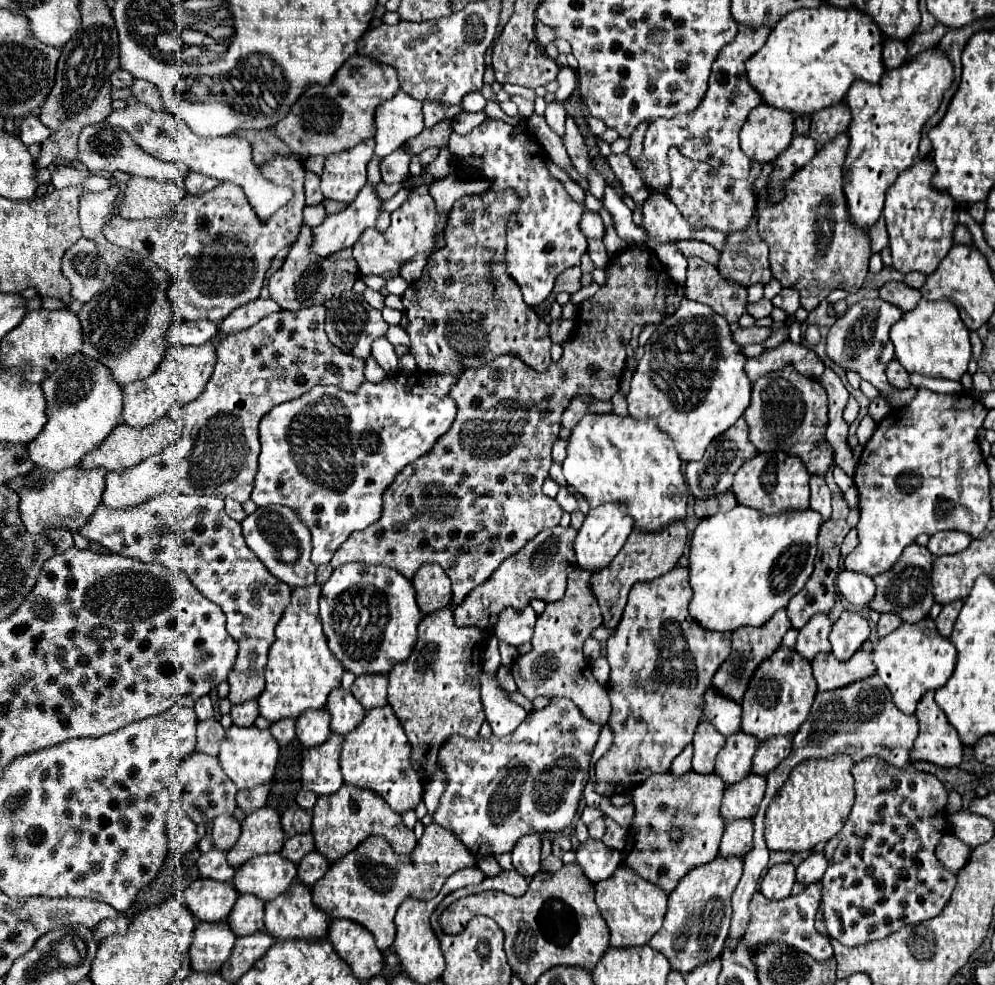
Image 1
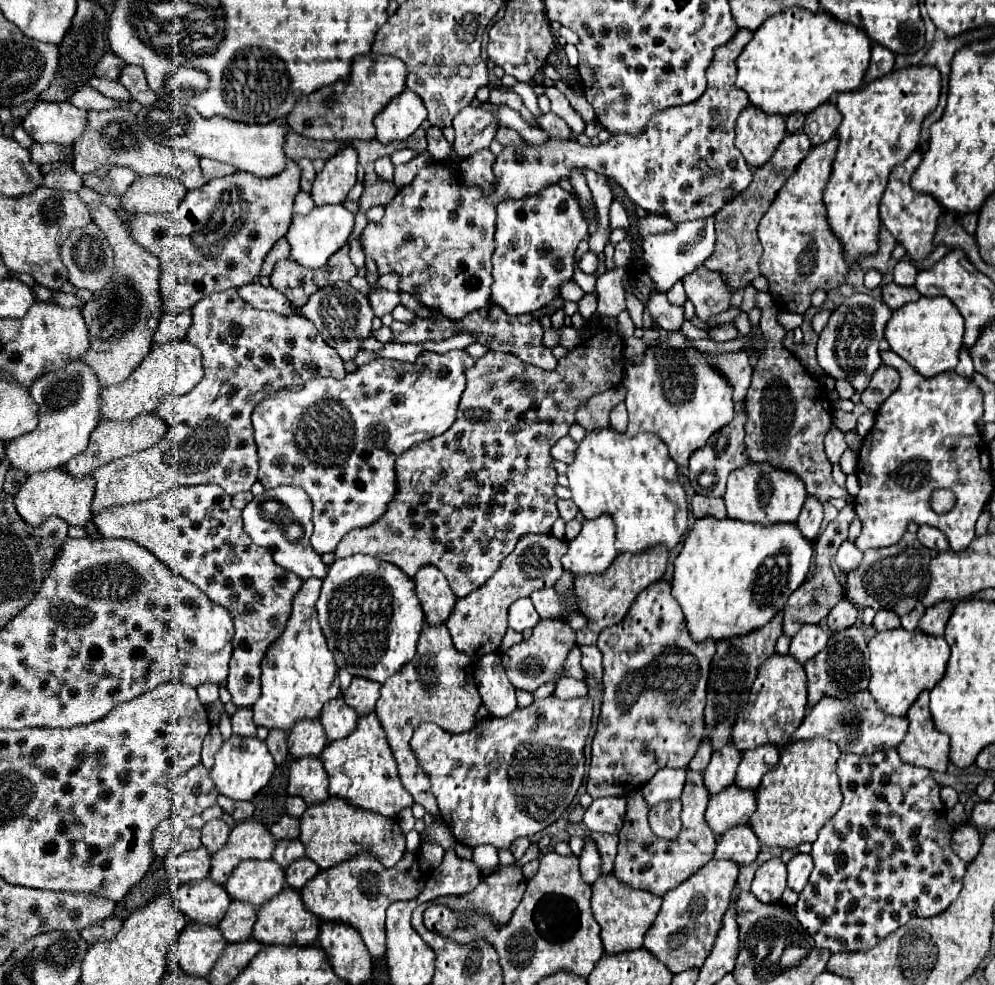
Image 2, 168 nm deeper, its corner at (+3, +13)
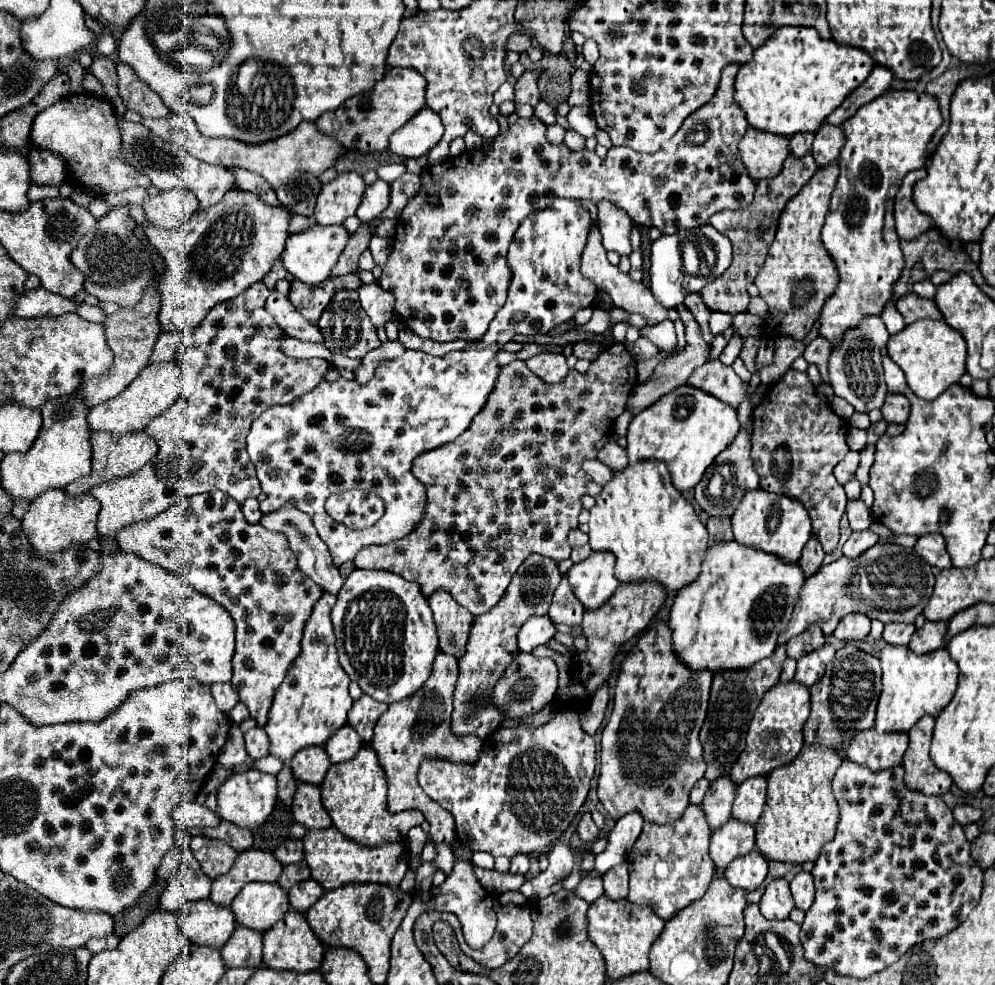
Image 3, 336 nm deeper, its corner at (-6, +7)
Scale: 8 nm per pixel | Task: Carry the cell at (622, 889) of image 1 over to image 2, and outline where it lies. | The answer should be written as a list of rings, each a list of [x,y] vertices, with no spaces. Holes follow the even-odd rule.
[[[602,874],[598,880],[592,884],[592,912],[596,916],[596,922],[600,924],[602,932],[602,944],[608,954],[624,952],[624,950],[634,950],[640,948],[644,942],[646,930],[652,926],[654,918],[658,916],[662,898],[648,892],[648,890],[638,890],[632,888],[624,882],[620,882],[614,874]]]

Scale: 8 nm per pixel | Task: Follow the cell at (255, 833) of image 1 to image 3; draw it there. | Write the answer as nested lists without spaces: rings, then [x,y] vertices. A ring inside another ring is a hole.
[[[245,850],[237,856],[233,868],[213,882],[209,898],[217,906],[229,906],[247,882],[275,882],[281,868],[271,852]]]

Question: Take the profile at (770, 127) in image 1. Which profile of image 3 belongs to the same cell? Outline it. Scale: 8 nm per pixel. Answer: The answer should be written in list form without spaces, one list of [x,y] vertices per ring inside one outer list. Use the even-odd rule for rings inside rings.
[[[749,128],[739,142],[739,154],[747,174],[755,182],[773,178],[781,172],[783,162],[789,156],[789,140]]]

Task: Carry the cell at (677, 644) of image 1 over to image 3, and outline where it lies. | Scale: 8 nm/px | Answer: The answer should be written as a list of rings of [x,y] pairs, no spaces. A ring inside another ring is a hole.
[[[657,622],[657,626],[645,632],[635,648],[621,664],[621,672],[615,686],[615,704],[611,718],[601,734],[601,770],[597,780],[597,796],[613,820],[629,812],[641,812],[645,822],[675,822],[689,806],[689,792],[697,780],[705,774],[705,760],[701,754],[699,730],[707,714],[707,700],[713,674],[693,672],[683,666],[671,650],[671,630]]]

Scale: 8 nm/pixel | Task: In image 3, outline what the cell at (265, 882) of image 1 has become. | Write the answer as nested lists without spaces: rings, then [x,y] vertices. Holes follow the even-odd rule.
[[[249,882],[229,908],[239,926],[265,932],[285,916],[289,910],[289,898],[277,884]]]

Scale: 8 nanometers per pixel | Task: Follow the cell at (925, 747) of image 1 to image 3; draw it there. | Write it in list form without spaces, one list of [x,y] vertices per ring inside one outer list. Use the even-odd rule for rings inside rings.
[[[923,718],[909,732],[909,748],[907,754],[903,756],[905,786],[921,794],[925,792],[925,794],[941,796],[951,788],[953,780],[947,772],[937,770],[929,758],[933,728],[935,728],[935,720]]]

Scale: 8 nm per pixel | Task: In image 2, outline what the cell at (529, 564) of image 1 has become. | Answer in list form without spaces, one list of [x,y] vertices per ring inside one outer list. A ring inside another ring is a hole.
[[[524,534],[516,548],[502,560],[500,568],[488,578],[488,584],[476,588],[464,598],[458,598],[452,616],[446,620],[452,642],[458,650],[468,652],[472,658],[480,658],[488,652],[498,652],[498,644],[508,628],[506,610],[518,598],[530,596],[538,588],[552,588],[554,582],[562,576],[562,556],[568,550],[566,538],[556,538],[554,534]]]

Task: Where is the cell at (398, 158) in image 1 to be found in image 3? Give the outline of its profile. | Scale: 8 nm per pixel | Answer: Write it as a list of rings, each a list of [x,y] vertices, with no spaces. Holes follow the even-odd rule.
[[[377,180],[373,186],[367,186],[363,200],[361,200],[361,206],[357,208],[357,218],[361,222],[371,222],[373,218],[377,218],[387,208],[389,190],[385,186],[387,184],[383,180]]]

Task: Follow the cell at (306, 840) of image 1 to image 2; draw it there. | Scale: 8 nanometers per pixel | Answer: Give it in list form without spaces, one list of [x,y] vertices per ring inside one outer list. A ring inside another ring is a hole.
[[[280,840],[276,844],[276,850],[274,850],[272,858],[282,868],[288,868],[294,860],[298,860],[302,856],[304,856],[304,844],[300,844],[300,840]]]

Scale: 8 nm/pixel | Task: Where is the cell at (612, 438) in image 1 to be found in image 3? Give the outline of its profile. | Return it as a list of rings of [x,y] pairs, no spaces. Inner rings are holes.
[[[643,460],[627,466],[623,472],[615,472],[613,480],[603,486],[603,492],[595,498],[589,520],[589,546],[593,552],[615,554],[615,576],[619,582],[657,582],[667,594],[677,594],[689,582],[701,574],[703,552],[707,550],[707,530],[695,514],[693,506],[673,488],[669,470],[659,460]]]

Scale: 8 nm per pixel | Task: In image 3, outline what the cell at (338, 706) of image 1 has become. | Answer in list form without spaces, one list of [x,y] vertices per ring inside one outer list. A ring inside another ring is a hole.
[[[351,726],[339,728],[329,738],[329,744],[325,744],[325,752],[327,752],[331,764],[349,762],[359,752],[359,748],[361,748],[361,740],[359,740],[357,732]]]

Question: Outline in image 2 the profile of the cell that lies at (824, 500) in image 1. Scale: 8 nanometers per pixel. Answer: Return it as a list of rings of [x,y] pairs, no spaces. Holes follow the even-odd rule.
[[[808,496],[806,502],[804,502],[804,506],[802,506],[802,512],[800,512],[796,524],[798,524],[800,530],[804,530],[802,534],[804,534],[806,538],[810,536],[810,540],[814,540],[814,538],[818,536],[818,532],[820,532],[822,518],[824,518],[824,508],[822,508],[822,504],[816,502],[814,496]]]

